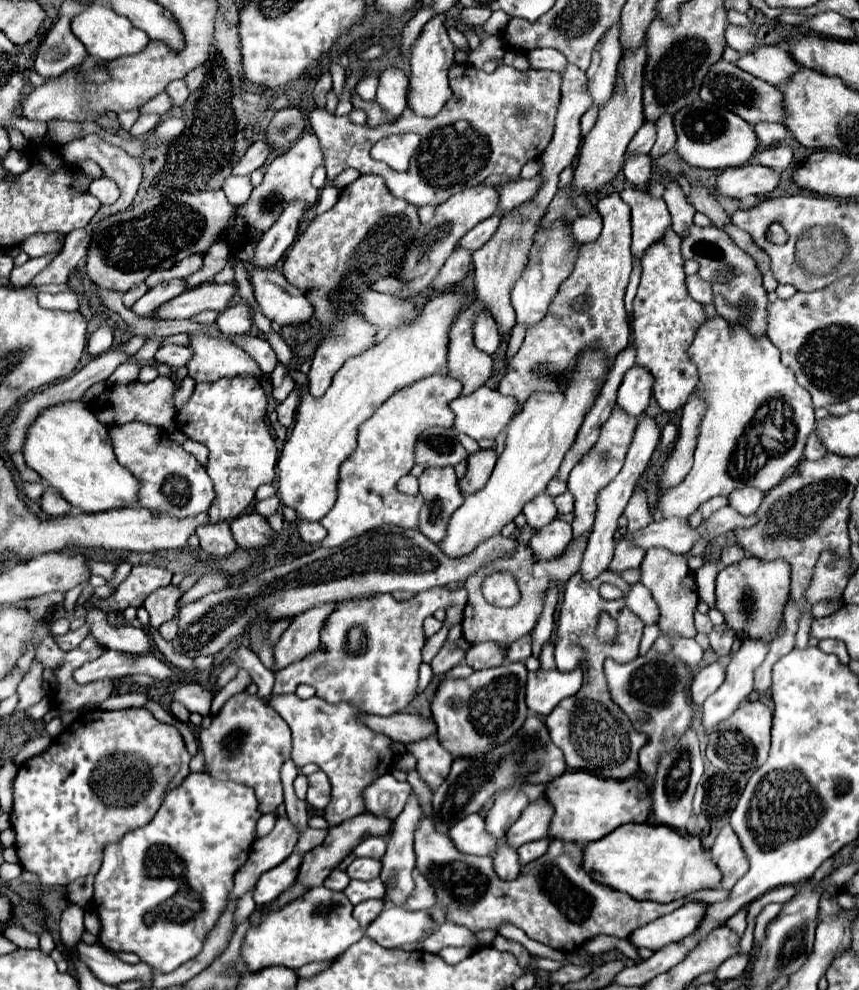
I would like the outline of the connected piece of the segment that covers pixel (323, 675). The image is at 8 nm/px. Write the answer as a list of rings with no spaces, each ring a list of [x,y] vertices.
[[[429,589],[409,601],[395,601],[393,595],[375,595],[365,601],[349,601],[331,613],[321,629],[321,647],[305,659],[275,673],[273,695],[291,695],[297,685],[307,683],[329,703],[351,701],[365,713],[393,715],[415,699],[421,649],[425,645],[423,619],[449,605],[465,605],[467,591]]]

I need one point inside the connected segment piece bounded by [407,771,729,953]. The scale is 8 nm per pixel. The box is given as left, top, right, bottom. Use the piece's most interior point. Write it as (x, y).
(554, 901)

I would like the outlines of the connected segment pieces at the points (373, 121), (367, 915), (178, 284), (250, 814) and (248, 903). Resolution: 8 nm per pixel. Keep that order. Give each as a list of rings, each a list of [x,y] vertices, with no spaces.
[[[353,93],[351,103],[353,103],[355,109],[361,109],[361,111],[367,113],[367,123],[365,123],[367,127],[379,127],[383,123],[389,123],[389,121],[397,121],[399,119],[399,117],[389,119],[387,113],[385,113],[385,109],[377,101],[363,101],[357,93]]]
[[[371,899],[371,901],[361,901],[359,905],[355,905],[353,909],[353,917],[361,923],[361,927],[367,927],[381,911],[383,911],[385,903],[381,899]]]
[[[173,279],[173,281],[157,283],[155,287],[151,287],[151,289],[141,297],[131,309],[133,309],[137,315],[151,317],[153,311],[155,311],[161,303],[165,303],[165,301],[169,301],[169,299],[181,295],[183,291],[187,291],[185,279]]]
[[[191,773],[183,785],[167,793],[151,823],[125,833],[117,843],[105,845],[93,895],[95,911],[101,921],[99,943],[113,953],[135,953],[143,963],[163,973],[195,957],[223,911],[233,875],[247,861],[259,817],[261,811],[255,791],[247,785],[217,781],[207,773]]]
[[[253,891],[246,893],[237,904],[237,909],[234,913],[234,926],[235,928],[247,918],[256,908],[255,902],[253,901]]]

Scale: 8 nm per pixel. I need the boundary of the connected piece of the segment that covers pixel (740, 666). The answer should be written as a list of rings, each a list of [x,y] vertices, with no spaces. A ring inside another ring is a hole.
[[[745,639],[741,643],[741,649],[731,657],[731,663],[727,665],[727,677],[723,687],[719,687],[717,693],[713,693],[703,703],[705,731],[727,719],[753,691],[755,669],[763,663],[767,651],[769,643],[765,639]]]

